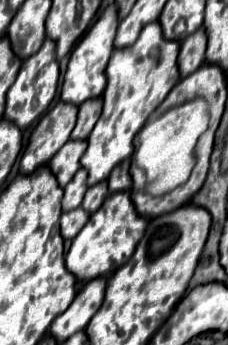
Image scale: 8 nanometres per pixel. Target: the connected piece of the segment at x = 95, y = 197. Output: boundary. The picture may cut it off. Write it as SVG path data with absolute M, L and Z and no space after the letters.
M102 181L102 183L94 185L94 187L90 187L88 193L84 195L82 209L88 211L88 213L94 213L96 209L100 209L100 205L102 205L104 199L106 199L106 195L108 195L108 185L106 185L106 181Z

